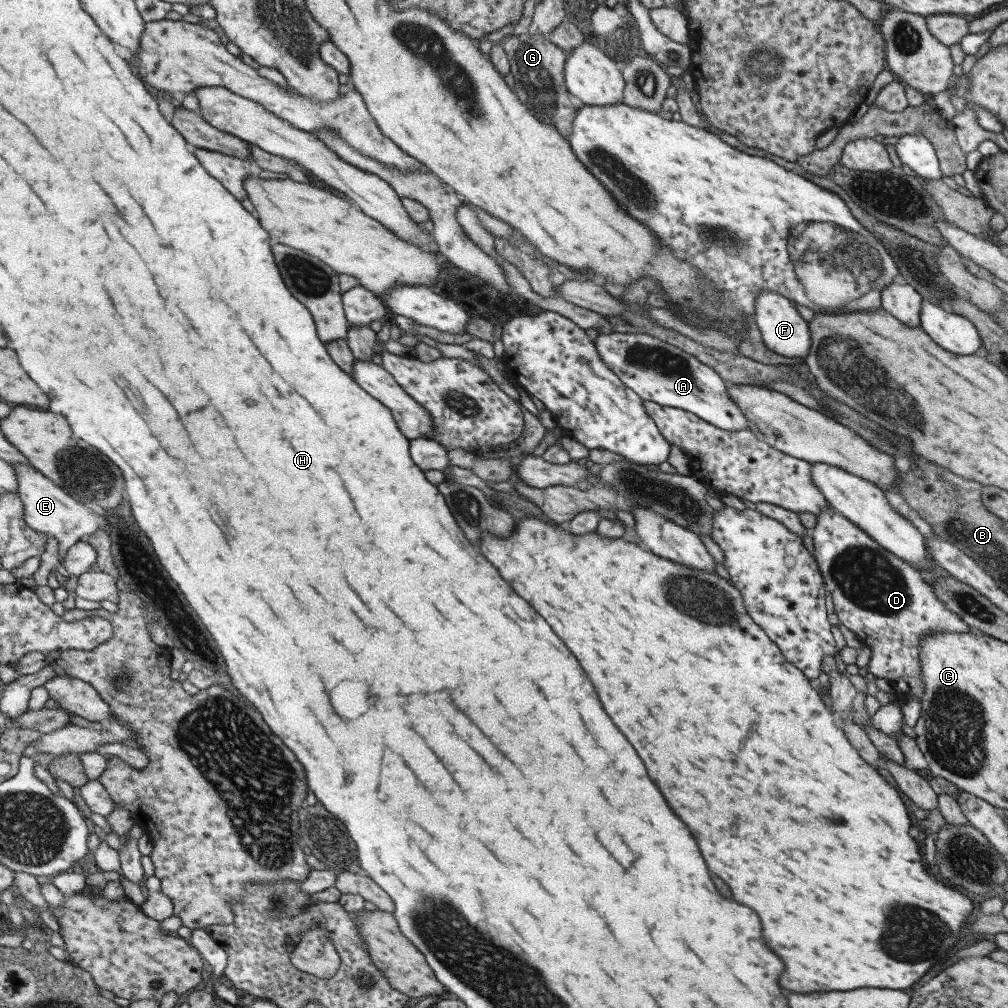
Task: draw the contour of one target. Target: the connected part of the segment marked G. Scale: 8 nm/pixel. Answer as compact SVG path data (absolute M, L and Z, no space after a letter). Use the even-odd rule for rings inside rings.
M523 34L507 38L502 45L505 58L509 60L513 90L519 102L525 102L526 108L537 120L553 124L559 136L567 138L571 134L573 117L578 112L579 103L569 95L563 80L563 51L556 48L546 37L531 37Z

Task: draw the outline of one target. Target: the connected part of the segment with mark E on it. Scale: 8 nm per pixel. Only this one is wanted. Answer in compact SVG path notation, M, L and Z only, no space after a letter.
M24 465L13 466L17 481L17 497L23 506L24 522L33 531L38 533L45 533L52 535L57 542L56 552L57 559L61 561L65 555L65 551L73 546L77 541L84 538L84 535L93 534L96 530L103 530L109 532L111 524L117 520L109 514L96 511L96 509L89 508L87 505L81 505L76 500L73 500L65 492L61 491L51 480L42 476L35 468Z

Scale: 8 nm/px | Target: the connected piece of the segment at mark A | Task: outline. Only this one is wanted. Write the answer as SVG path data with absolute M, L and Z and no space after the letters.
M644 333L598 334L592 342L601 361L642 401L691 412L721 430L748 430L747 419L729 397L726 383L711 367L687 352Z

